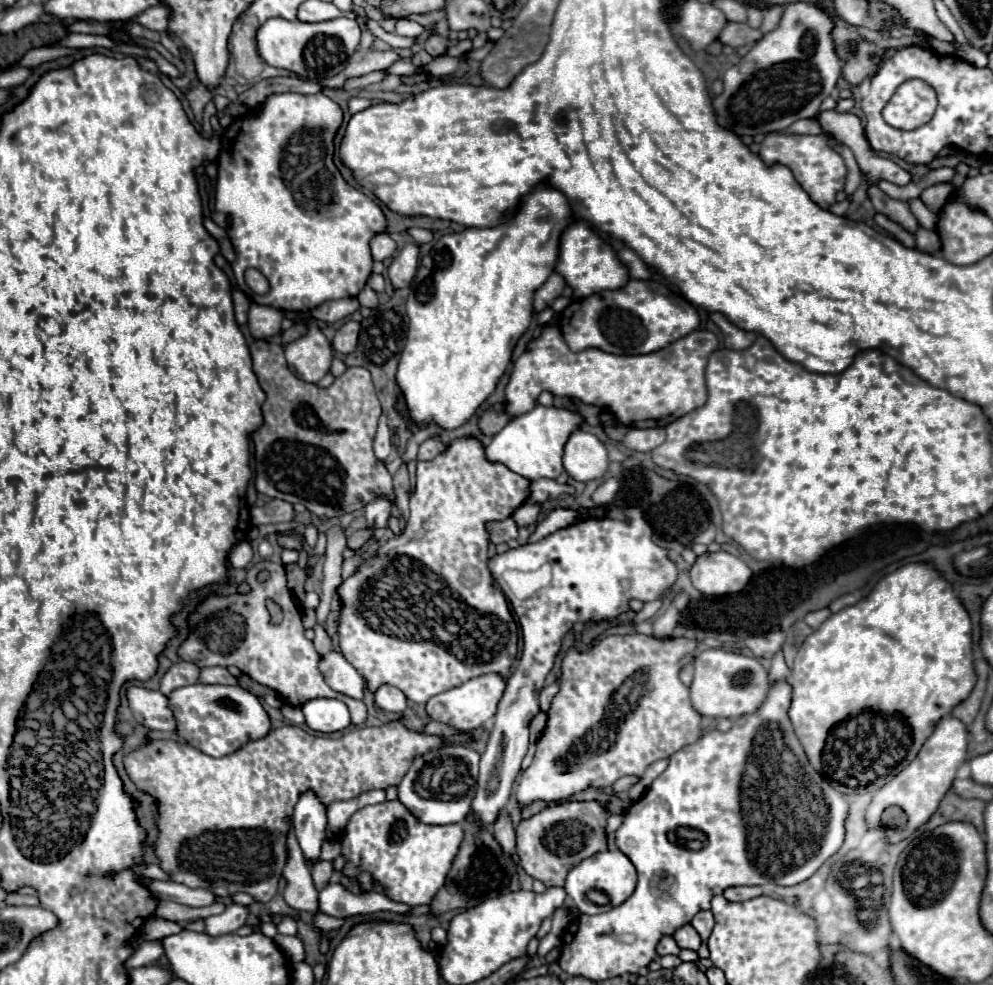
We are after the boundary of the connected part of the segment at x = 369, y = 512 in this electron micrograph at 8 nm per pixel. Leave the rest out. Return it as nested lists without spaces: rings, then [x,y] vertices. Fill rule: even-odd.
[[[378,499],[376,503],[370,503],[364,509],[364,517],[368,521],[368,529],[382,529],[382,527],[386,527],[390,511],[392,511],[392,503],[388,503],[386,499]]]

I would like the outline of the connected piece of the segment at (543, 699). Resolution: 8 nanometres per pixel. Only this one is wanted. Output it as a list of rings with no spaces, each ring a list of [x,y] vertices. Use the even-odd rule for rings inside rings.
[[[552,683],[552,685],[546,685],[546,687],[540,691],[540,711],[542,711],[540,715],[546,715],[552,699],[554,699],[556,693],[558,693],[558,689],[560,689],[560,685],[558,685],[558,683]]]

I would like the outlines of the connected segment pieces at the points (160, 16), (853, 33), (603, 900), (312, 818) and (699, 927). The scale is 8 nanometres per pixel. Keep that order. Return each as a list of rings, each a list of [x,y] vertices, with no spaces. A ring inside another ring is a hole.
[[[156,5],[148,11],[144,11],[144,15],[138,15],[136,21],[152,31],[166,31],[168,29],[168,23],[170,23],[170,17],[172,17],[172,11],[164,5]]]
[[[836,19],[836,31],[834,31],[834,41],[836,41],[836,49],[838,53],[846,59],[846,65],[842,69],[842,75],[844,79],[856,87],[868,79],[872,79],[882,63],[882,57],[888,49],[904,49],[904,47],[910,47],[910,45],[920,45],[920,37],[892,37],[892,35],[886,35],[882,31],[870,31],[870,29],[864,29],[864,27],[852,27],[840,19]],[[850,43],[856,45],[856,53],[852,55],[850,51]]]
[[[604,851],[584,859],[566,877],[566,893],[580,913],[598,915],[624,903],[636,889],[636,869],[622,851]]]
[[[314,793],[302,795],[294,807],[294,833],[304,853],[304,859],[316,863],[326,839],[326,809]]]
[[[698,911],[690,925],[698,931],[698,935],[702,937],[702,941],[706,941],[710,937],[710,933],[712,933],[712,927],[714,927],[712,911]]]

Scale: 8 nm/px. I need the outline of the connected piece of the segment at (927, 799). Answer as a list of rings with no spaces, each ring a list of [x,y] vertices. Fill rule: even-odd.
[[[944,717],[934,733],[928,737],[928,741],[922,745],[920,753],[916,755],[916,759],[900,773],[896,775],[892,781],[888,781],[872,799],[872,803],[866,809],[866,823],[870,829],[878,829],[880,827],[880,815],[888,805],[898,805],[906,811],[908,815],[908,825],[904,829],[886,829],[886,837],[888,843],[894,845],[906,837],[910,837],[918,827],[926,825],[928,819],[938,811],[940,801],[944,799],[944,795],[948,793],[948,789],[952,787],[954,779],[956,779],[956,771],[960,769],[960,765],[966,763],[966,745],[968,745],[968,731],[964,727],[964,723],[960,723],[954,717]]]

